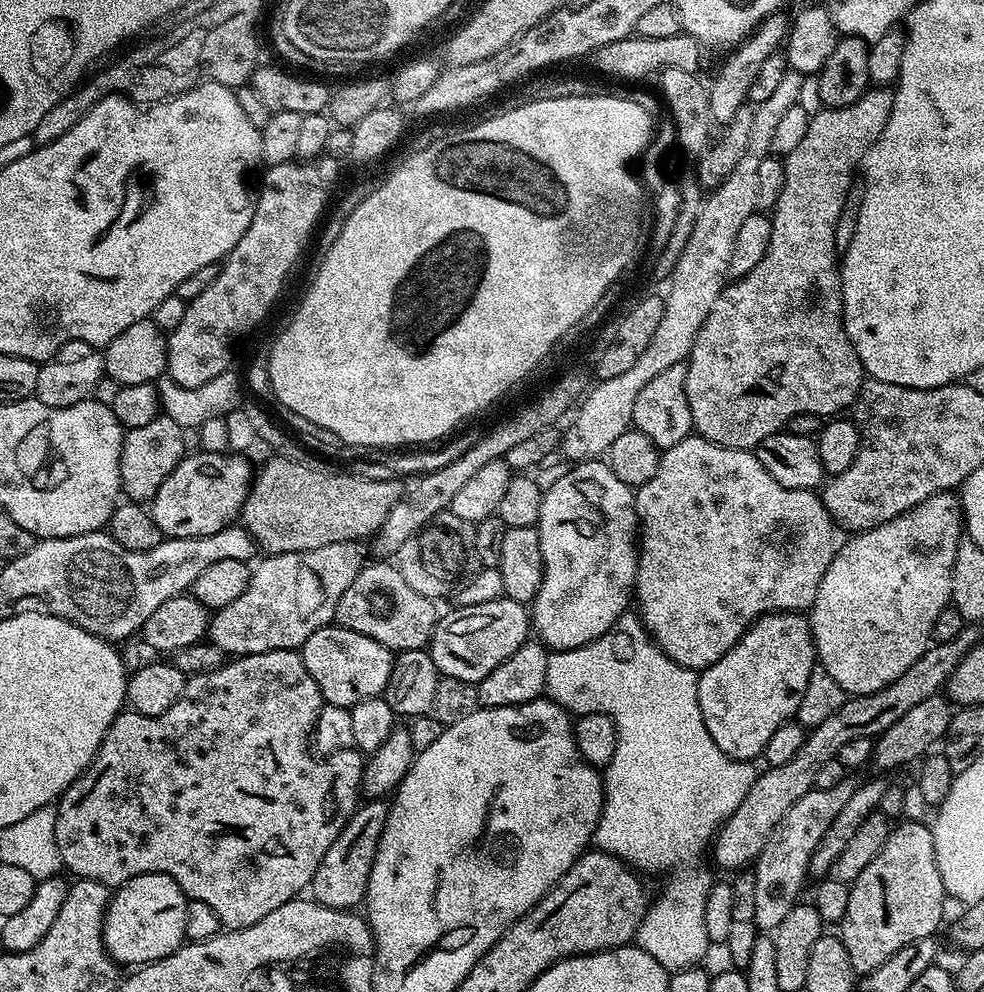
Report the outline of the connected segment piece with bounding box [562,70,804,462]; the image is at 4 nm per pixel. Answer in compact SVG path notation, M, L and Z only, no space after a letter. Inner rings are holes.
M789 70L786 78L782 78L782 82L776 87L776 91L772 92L771 98L766 98L766 102L757 104L752 108L750 143L746 146L746 154L742 154L738 166L734 166L734 174L727 176L717 188L707 193L702 210L698 214L698 222L694 222L694 230L690 230L690 238L678 258L676 268L667 281L668 292L663 293L662 323L659 324L658 330L654 330L654 338L650 338L650 346L646 346L646 350L642 350L638 362L634 362L634 366L630 366L630 370L618 374L615 378L600 380L597 383L597 388L585 400L584 405L582 405L583 402L579 405L579 408L581 408L573 424L568 429L563 429L562 453L564 452L566 459L572 460L568 462L583 462L603 457L608 451L610 442L614 442L614 438L620 437L627 428L632 427L634 401L638 399L638 393L658 374L662 374L662 370L666 370L675 364L685 363L689 354L692 353L694 338L698 334L698 330L702 330L702 322L706 322L710 310L714 310L714 302L718 302L718 294L722 294L724 285L729 279L730 253L734 250L734 241L736 241L738 230L746 223L746 218L750 218L750 214L758 211L756 207L758 202L758 166L762 166L764 159L771 153L770 141L774 138L774 130L778 126L779 120L790 111L790 106L800 102L803 85L804 77L799 72Z

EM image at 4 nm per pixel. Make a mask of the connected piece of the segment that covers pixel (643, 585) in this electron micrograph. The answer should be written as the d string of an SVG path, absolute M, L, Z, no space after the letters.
M691 435L678 446L663 449L658 462L658 470L654 470L654 478L640 488L635 489L636 519L638 521L638 555L636 557L636 583L634 585L634 600L640 609L638 615L644 624L644 629L652 641L659 646L678 666L686 666L693 670L703 670L718 658L722 658L742 638L742 634L759 616L767 616L769 612L798 612L811 609L814 598L818 594L818 586L822 582L822 574L834 562L834 554L842 540L841 529L830 518L823 499L812 490L794 490L774 482L758 462L755 451L747 448L727 448L718 446L706 438Z

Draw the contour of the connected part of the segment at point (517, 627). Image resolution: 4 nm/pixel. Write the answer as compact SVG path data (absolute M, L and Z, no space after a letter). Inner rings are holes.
M499 596L494 602L482 602L482 606L453 609L437 619L430 641L432 661L441 676L462 678L462 682L477 685L490 670L498 670L498 666L530 638L529 609L508 596Z

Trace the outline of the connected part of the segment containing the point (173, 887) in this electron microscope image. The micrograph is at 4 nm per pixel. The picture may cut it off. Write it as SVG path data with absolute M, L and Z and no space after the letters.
M161 872L142 874L133 880L127 880L111 893L108 909L104 915L104 945L117 965L132 964L143 966L156 960L174 954L186 940L186 906L189 899L183 890L170 878Z

